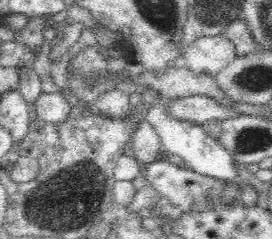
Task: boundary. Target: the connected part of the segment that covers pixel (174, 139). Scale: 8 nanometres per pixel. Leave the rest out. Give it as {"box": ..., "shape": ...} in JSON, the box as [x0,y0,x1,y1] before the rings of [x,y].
{"box":[146,97,240,180],"shape":[[[166,97],[160,98],[156,106],[150,108],[146,120],[156,129],[160,135],[163,154],[175,154],[179,156],[190,169],[210,178],[222,178],[222,180],[238,180],[240,166],[228,149],[220,145],[219,141],[205,134],[204,127],[193,122],[178,122],[165,114]]]}

